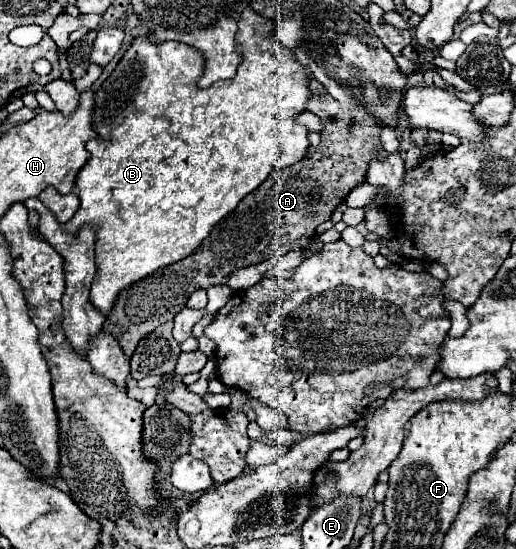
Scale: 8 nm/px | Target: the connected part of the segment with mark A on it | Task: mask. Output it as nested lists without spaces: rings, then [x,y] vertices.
[[[311,87],[311,91],[313,97],[309,109],[325,121],[317,149],[309,147],[305,159],[287,169],[273,171],[263,185],[249,193],[235,211],[213,227],[209,237],[205,237],[199,249],[189,257],[119,291],[117,301],[103,323],[103,331],[119,341],[127,357],[133,355],[137,343],[147,333],[165,321],[171,321],[187,305],[187,297],[193,291],[227,283],[229,275],[237,269],[303,249],[315,235],[317,225],[327,221],[335,207],[365,181],[369,163],[373,159],[387,159],[387,151],[383,151],[379,139],[381,127],[363,105],[353,105],[349,111],[343,111],[325,87]]]

